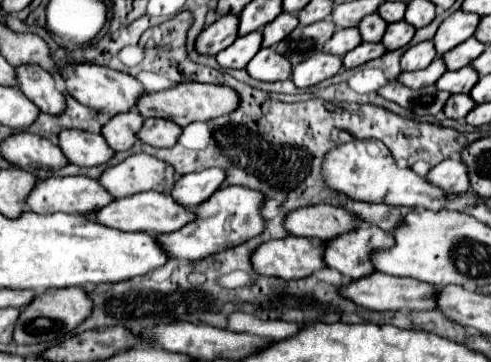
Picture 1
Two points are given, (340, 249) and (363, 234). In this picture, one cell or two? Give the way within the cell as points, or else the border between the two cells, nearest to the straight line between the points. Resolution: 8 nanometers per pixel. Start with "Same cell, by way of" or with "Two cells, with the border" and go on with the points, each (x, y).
Same cell, by way of (354, 247)

